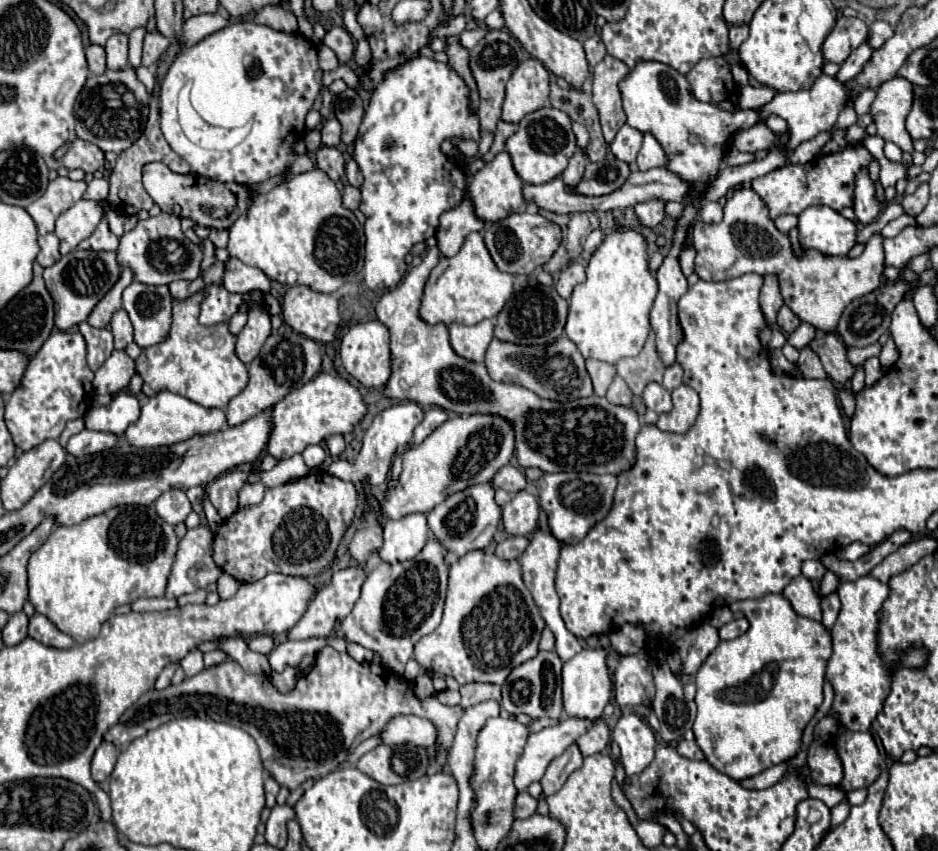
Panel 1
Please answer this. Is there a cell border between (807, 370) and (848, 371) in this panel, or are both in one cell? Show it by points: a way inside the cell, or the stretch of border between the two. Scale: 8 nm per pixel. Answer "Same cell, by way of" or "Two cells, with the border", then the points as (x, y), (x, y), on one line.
Two cells, with the border (808, 345), (820, 357), (824, 370), (826, 371), (827, 377)

